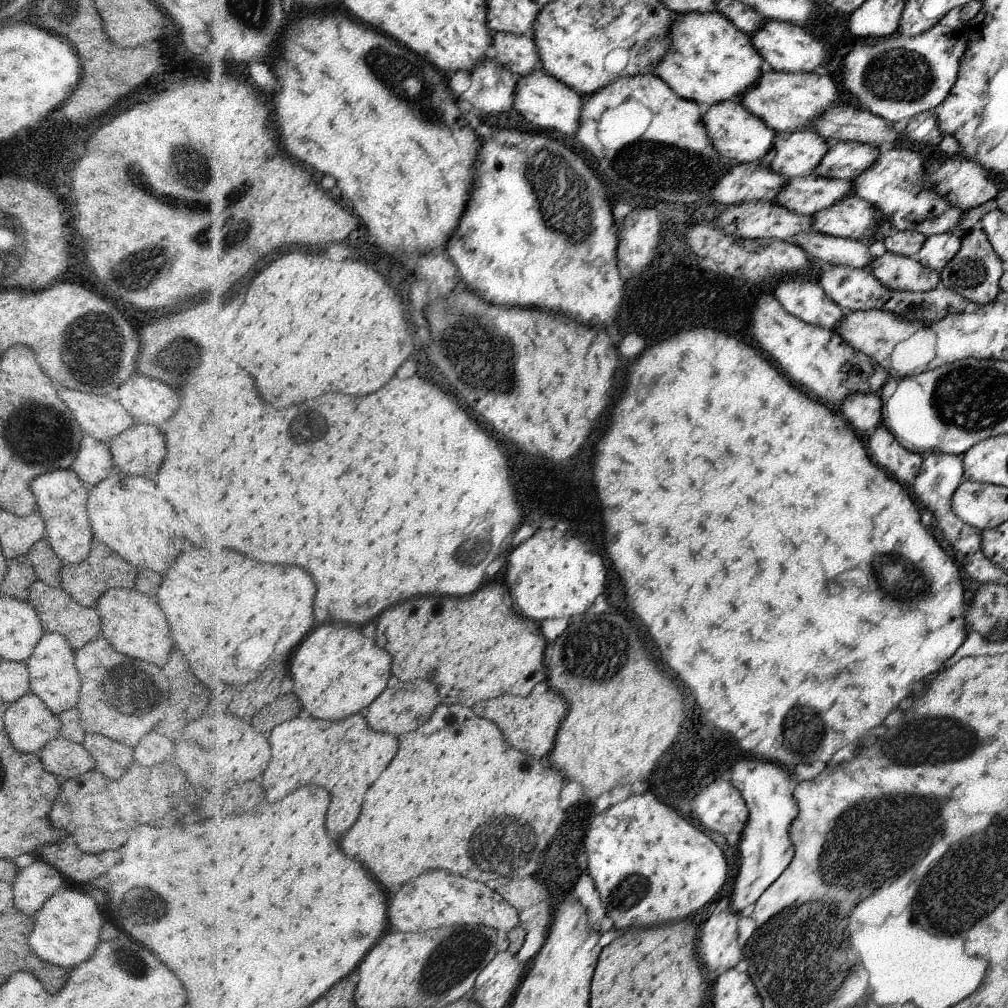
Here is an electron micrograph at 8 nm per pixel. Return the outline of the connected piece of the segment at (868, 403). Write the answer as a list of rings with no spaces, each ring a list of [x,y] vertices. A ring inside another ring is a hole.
[[[854,392],[844,402],[840,402],[838,410],[844,414],[844,418],[864,432],[870,433],[881,424],[882,400],[880,394]]]

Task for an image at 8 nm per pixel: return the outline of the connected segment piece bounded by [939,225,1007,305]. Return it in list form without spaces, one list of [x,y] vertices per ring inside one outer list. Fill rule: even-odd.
[[[976,225],[961,235],[960,250],[939,273],[942,278],[940,284],[960,293],[970,301],[971,305],[981,305],[992,302],[996,296],[999,296],[1001,292],[999,280],[1002,278],[1006,267],[1000,256],[996,254],[991,241],[988,240],[987,233]]]

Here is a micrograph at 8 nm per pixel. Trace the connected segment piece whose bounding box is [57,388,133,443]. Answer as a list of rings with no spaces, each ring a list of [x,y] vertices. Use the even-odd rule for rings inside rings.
[[[69,388],[58,389],[57,395],[73,412],[83,434],[96,440],[108,443],[133,425],[133,416],[114,395],[82,394]]]

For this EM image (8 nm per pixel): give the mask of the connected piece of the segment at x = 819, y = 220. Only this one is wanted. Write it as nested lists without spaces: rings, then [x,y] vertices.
[[[850,194],[830,208],[818,210],[812,217],[813,231],[835,237],[871,243],[878,234],[880,214],[873,204],[858,195]]]

